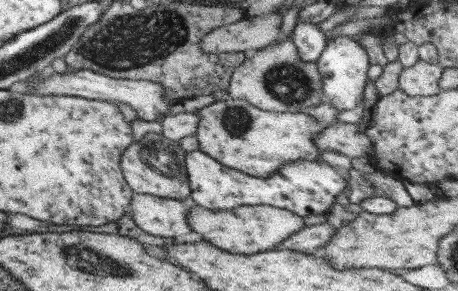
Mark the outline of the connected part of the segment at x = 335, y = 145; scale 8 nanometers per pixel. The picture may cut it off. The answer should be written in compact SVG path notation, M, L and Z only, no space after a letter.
M337 122L324 126L313 139L320 150L333 151L349 158L373 155L373 143L370 138L358 130L358 124Z

